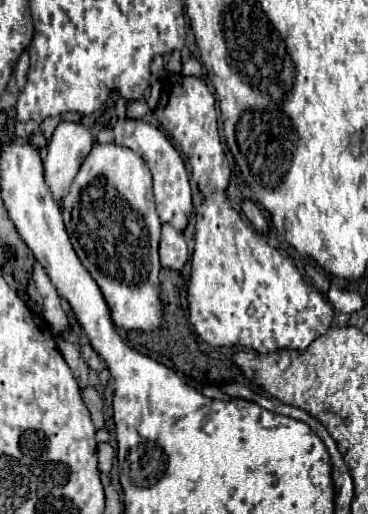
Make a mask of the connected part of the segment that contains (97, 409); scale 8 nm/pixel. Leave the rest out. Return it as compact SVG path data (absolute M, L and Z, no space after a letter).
M85 388L85 390L81 390L81 396L83 396L85 406L87 406L89 412L91 412L91 418L93 418L95 428L101 430L101 428L103 428L103 414L101 414L103 402L101 402L101 396L99 396L93 388Z

